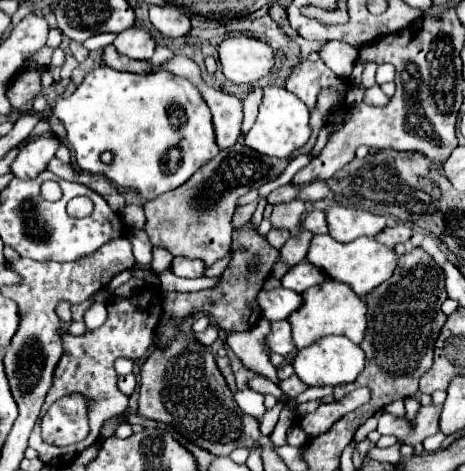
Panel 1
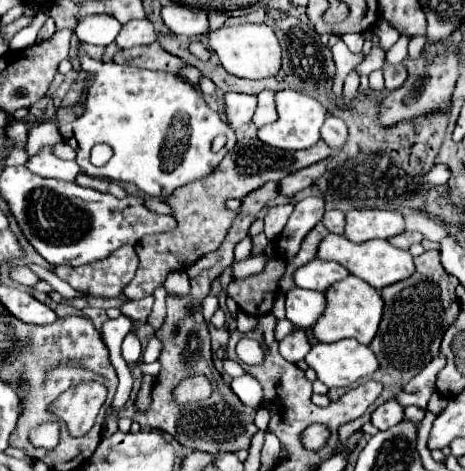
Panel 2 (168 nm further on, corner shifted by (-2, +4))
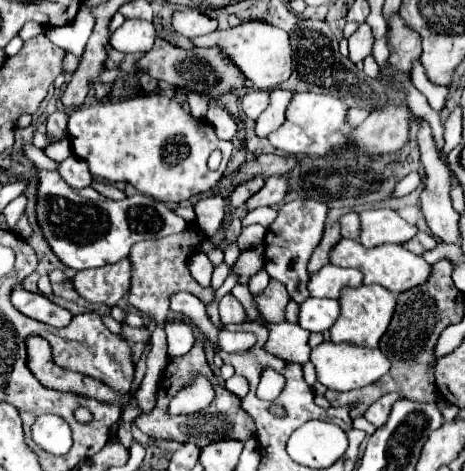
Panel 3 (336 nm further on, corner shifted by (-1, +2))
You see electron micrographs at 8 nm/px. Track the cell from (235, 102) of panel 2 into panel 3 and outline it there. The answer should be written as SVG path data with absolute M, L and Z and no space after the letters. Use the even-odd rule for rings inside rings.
M254 90L254 92L250 92L250 94L246 94L246 96L242 98L242 112L244 112L248 118L256 120L256 118L268 108L268 104L270 104L270 92Z

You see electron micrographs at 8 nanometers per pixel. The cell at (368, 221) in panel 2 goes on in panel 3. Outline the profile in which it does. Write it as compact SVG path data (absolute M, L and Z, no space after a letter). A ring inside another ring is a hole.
M366 210L362 216L362 234L360 242L366 248L374 248L378 244L404 244L416 236L418 228L404 218L400 218L394 210Z

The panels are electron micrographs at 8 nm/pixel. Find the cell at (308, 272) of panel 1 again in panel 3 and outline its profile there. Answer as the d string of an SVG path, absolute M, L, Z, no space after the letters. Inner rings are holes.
M328 264L326 268L314 272L310 276L310 294L318 298L340 298L342 288L358 288L362 286L362 272L356 268L338 268Z

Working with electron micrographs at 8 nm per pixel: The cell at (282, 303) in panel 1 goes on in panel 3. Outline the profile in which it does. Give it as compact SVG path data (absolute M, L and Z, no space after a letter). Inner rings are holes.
M308 298L300 304L300 326L308 332L328 332L340 316L338 300Z

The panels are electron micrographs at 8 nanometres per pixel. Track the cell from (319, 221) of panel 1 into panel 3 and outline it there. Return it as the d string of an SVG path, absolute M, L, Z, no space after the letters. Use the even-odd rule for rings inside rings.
M350 212L346 216L340 218L340 226L342 226L342 238L360 238L360 214Z

